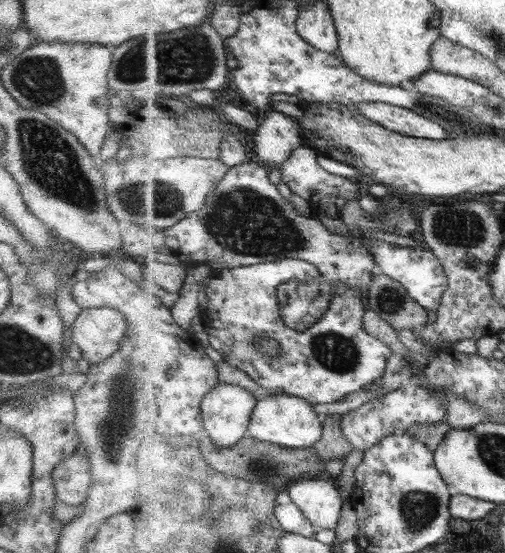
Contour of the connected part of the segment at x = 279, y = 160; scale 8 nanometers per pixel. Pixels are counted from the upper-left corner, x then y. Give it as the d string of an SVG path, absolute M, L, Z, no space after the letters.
M275 110L267 112L255 134L256 156L270 168L279 167L295 148L307 145L296 119Z

